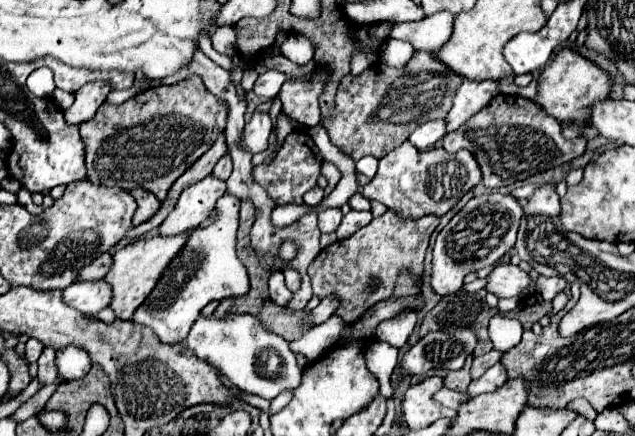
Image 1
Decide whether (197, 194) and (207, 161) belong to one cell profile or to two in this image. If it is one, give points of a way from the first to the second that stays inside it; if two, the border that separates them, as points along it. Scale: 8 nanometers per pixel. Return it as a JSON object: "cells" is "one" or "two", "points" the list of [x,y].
{"cells":"two","points":[[159,227],[163,220],[167,218],[169,212],[175,207],[183,190],[212,175]]}

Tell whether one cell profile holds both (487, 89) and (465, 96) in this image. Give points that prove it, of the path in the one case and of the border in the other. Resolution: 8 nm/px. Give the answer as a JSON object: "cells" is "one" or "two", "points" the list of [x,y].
{"cells":"one","points":[[478,91]]}

